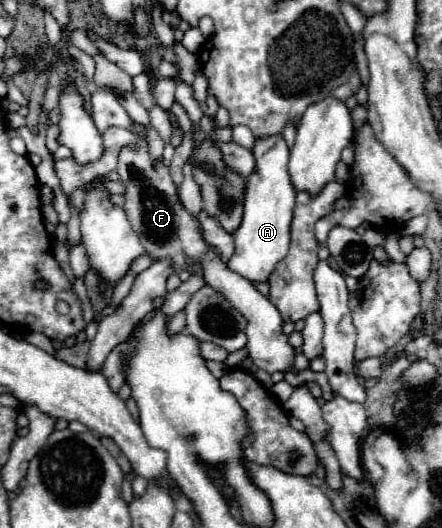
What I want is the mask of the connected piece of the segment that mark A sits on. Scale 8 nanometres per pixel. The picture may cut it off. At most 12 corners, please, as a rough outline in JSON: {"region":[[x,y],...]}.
{"region":[[283,136],[259,138],[227,266],[267,282],[297,194]]}

